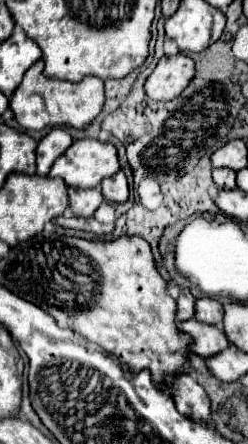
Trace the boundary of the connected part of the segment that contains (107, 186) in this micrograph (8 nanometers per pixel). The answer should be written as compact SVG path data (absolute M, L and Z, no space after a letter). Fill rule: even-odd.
M118 171L116 175L102 179L100 189L102 189L102 195L106 201L124 203L128 199L128 183L126 183L124 171Z

